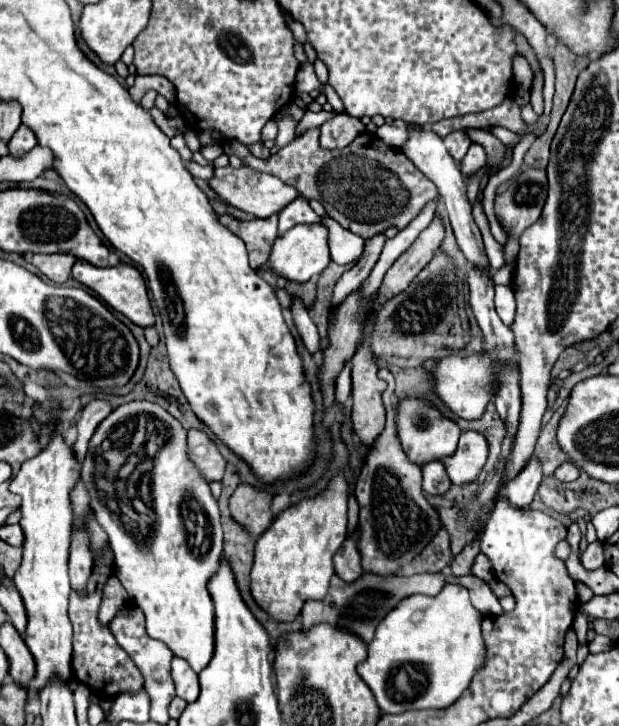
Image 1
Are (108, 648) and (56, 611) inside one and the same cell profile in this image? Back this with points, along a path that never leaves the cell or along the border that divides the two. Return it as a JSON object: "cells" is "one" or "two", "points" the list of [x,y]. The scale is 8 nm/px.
{"cells":"two","points":[[73,589],[70,594],[68,606],[68,616],[70,617],[73,630],[72,659],[70,664],[73,679]]}

